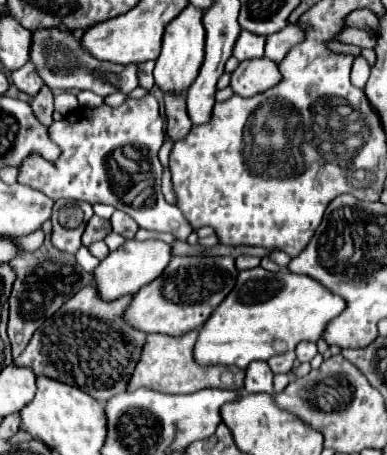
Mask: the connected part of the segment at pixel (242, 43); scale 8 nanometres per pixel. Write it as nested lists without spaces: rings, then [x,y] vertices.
[[[247,30],[241,32],[241,36],[235,42],[233,48],[233,56],[243,62],[243,60],[251,60],[251,58],[261,58],[263,56],[263,46],[265,46],[265,38],[263,36],[255,36]]]

